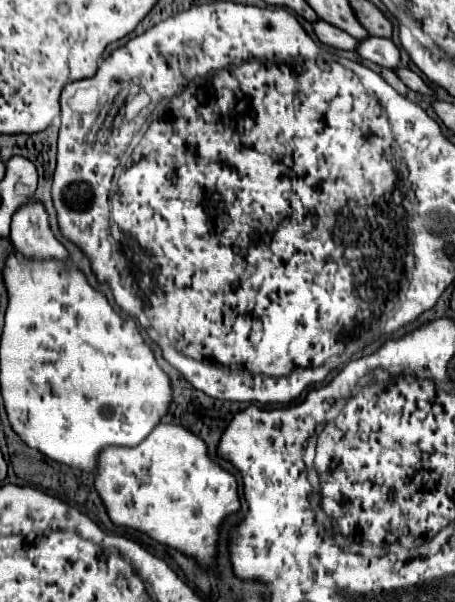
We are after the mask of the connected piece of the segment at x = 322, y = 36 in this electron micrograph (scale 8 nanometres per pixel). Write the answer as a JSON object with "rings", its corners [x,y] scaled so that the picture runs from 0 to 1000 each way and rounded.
{"rings":[[[714,33],[688,37],[688,50],[692,50],[697,63],[719,76],[732,76],[745,83],[780,83],[780,76],[785,76],[785,66],[776,60],[767,60],[763,53],[754,53],[741,43],[727,43]]]}

